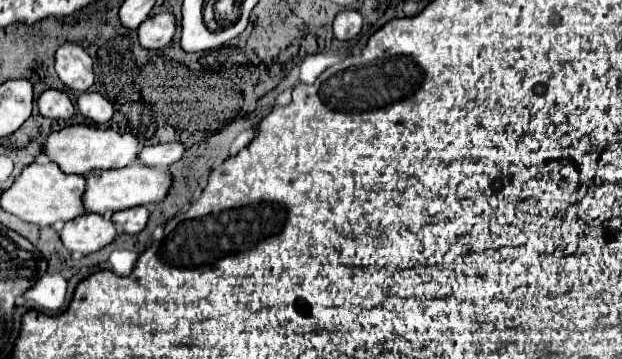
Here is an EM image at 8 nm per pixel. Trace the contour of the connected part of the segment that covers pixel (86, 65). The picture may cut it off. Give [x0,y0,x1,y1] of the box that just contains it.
[55,44,93,92]

